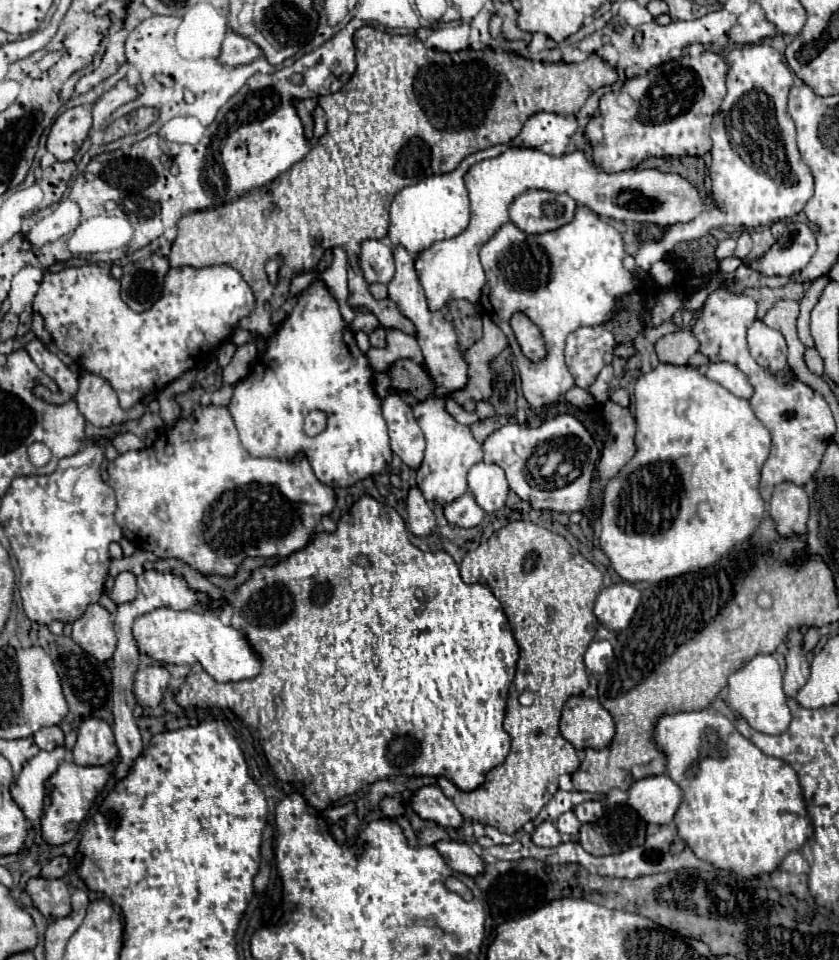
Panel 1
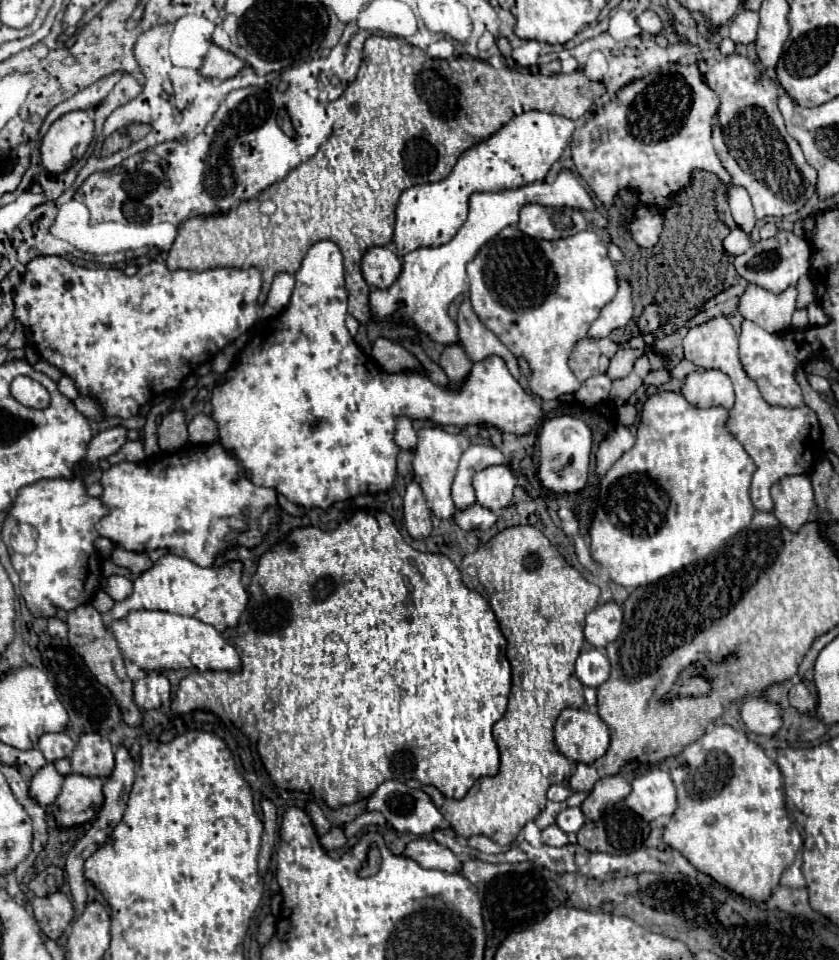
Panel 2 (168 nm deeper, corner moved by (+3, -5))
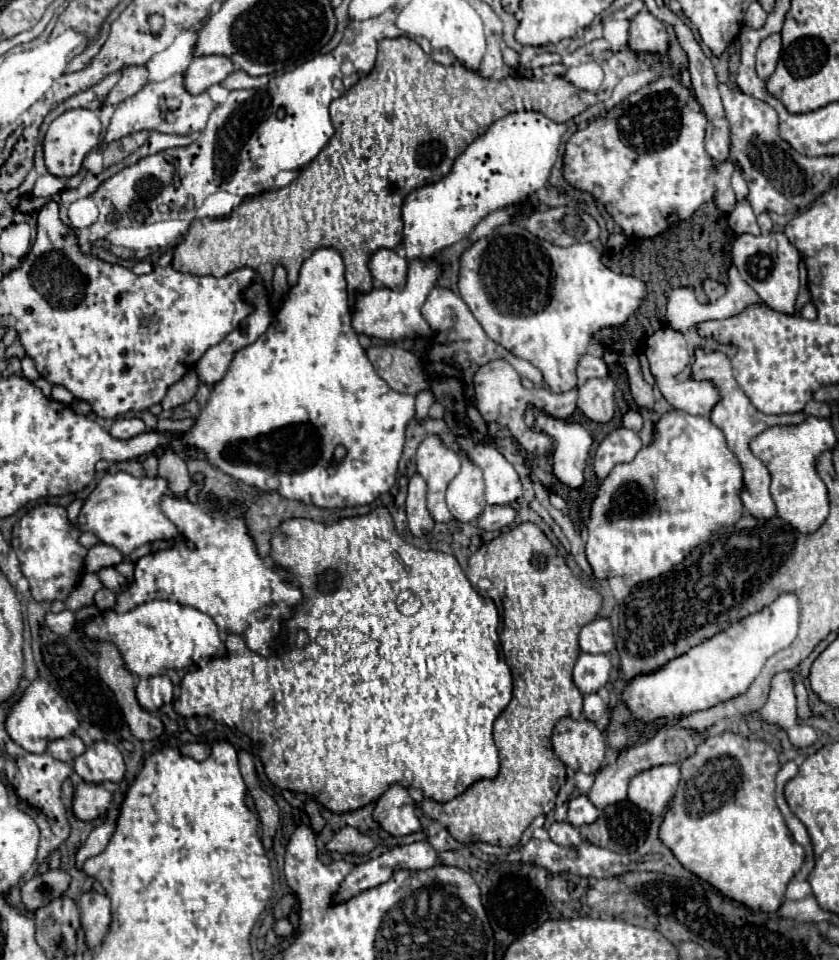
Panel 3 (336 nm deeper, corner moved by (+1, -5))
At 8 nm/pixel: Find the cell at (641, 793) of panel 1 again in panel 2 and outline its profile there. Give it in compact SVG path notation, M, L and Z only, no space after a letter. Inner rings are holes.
M655 766L637 776L633 780L633 790L625 802L647 822L659 816L671 816L677 808L677 798L669 772Z

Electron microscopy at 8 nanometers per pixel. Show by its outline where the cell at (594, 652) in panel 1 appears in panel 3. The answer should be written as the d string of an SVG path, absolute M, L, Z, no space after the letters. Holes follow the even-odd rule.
M581 652L573 668L573 682L577 684L581 694L591 694L607 684L609 672L611 672L611 660L607 654Z

